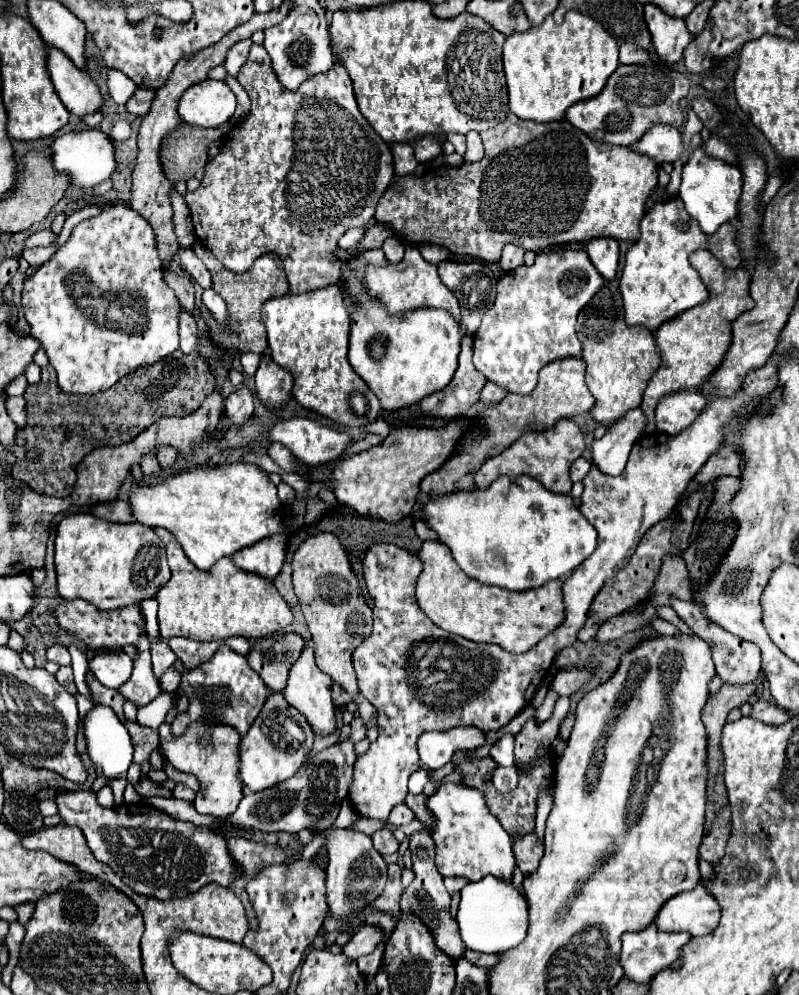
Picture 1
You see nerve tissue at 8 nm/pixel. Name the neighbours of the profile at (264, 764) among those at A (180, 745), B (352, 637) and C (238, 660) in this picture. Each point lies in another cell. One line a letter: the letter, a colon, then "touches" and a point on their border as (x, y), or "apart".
A: touches (238, 761)
B: apart
C: touches (257, 714)

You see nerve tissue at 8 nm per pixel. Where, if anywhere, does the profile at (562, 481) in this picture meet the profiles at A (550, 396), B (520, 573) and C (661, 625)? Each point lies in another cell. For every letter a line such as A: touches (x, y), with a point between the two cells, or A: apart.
A: touches (515, 441)
B: touches (527, 475)
C: apart

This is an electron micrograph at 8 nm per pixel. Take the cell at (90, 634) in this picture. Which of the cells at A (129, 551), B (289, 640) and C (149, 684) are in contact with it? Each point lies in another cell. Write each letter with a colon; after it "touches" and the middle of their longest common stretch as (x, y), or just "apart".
A: touches (96, 605)
B: apart
C: touches (140, 639)

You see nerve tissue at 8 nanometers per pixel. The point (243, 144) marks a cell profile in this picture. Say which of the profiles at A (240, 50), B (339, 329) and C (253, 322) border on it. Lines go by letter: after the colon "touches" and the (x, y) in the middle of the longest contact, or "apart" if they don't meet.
A: touches (245, 60)
B: touches (313, 289)
C: touches (251, 266)

